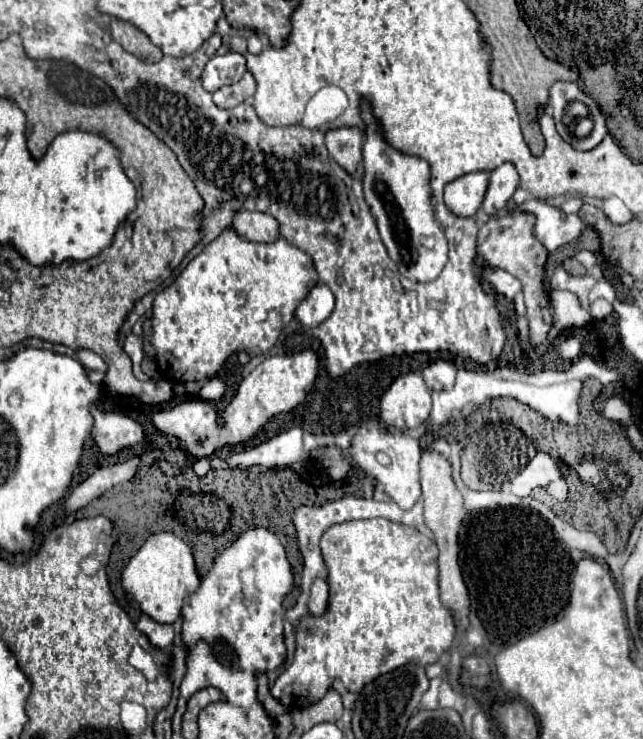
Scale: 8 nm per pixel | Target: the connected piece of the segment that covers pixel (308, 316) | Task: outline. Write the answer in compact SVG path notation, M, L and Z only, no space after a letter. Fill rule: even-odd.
M316 284L296 308L296 318L304 326L318 326L334 310L334 294L326 284Z

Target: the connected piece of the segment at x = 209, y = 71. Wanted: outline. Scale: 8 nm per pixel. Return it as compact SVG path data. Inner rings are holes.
M240 52L216 54L208 60L202 72L202 86L208 92L216 92L226 84L236 84L246 72L246 58Z

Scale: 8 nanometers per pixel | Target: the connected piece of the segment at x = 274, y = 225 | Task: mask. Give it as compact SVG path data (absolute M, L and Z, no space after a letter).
M238 212L232 228L252 242L276 242L276 238L280 238L280 224L276 218L264 212Z

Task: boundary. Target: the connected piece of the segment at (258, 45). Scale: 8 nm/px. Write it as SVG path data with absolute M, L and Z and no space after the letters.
M250 30L250 36L248 36L248 52L250 54L258 54L258 52L262 52L262 48L264 48L264 38L258 32Z

